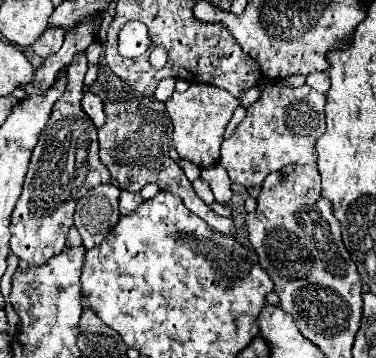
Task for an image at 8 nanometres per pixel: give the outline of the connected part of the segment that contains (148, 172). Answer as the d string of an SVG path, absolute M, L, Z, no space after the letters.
M120 96L114 98L116 100L108 98L108 102L104 104L106 124L98 130L98 136L100 136L100 160L110 170L118 186L128 192L140 192L144 184L156 182L160 190L180 196L186 208L196 216L200 216L210 228L214 228L224 236L236 236L234 220L218 216L208 204L204 204L194 192L190 180L184 176L182 168L168 156L172 128L170 128L170 118L166 116L164 102L158 102L154 96L144 96L138 100L134 98L124 100Z

